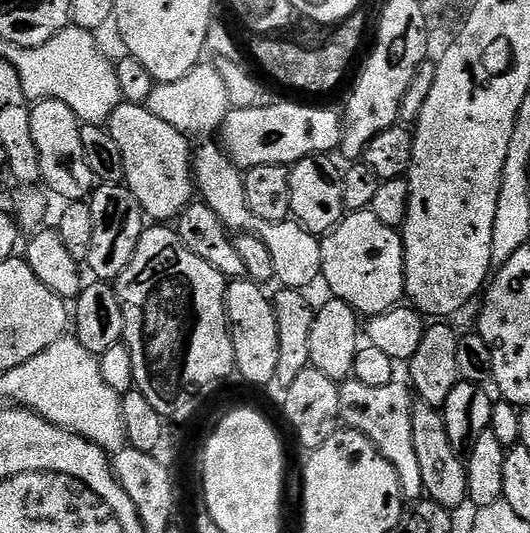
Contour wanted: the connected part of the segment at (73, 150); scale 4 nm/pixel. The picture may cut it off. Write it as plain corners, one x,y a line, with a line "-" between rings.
41,100
31,108
33,144
37,144
37,160
41,160
41,182
52,195
63,198
64,203
90,199
97,183
81,149
81,125
78,116
61,104
61,100

